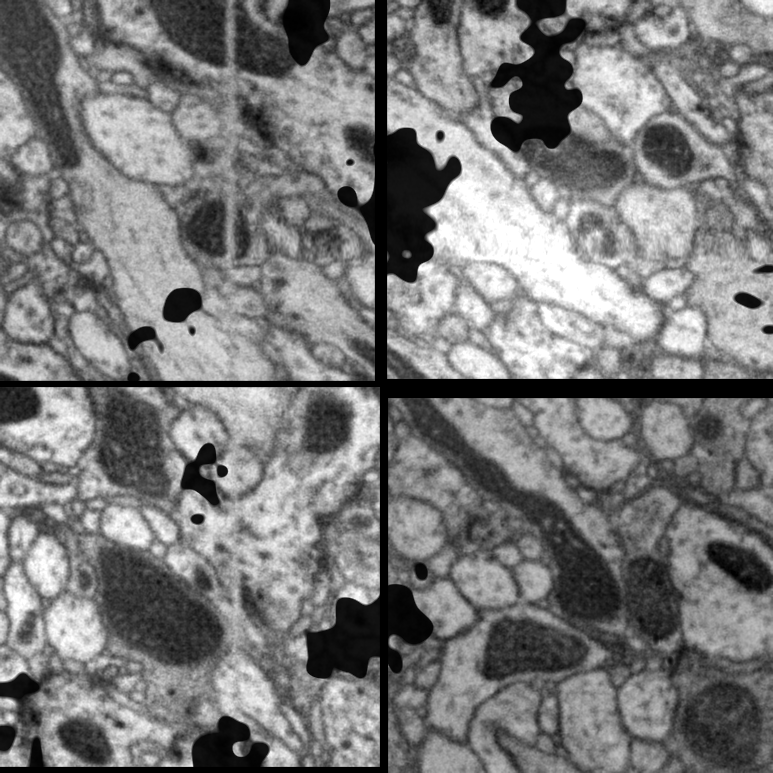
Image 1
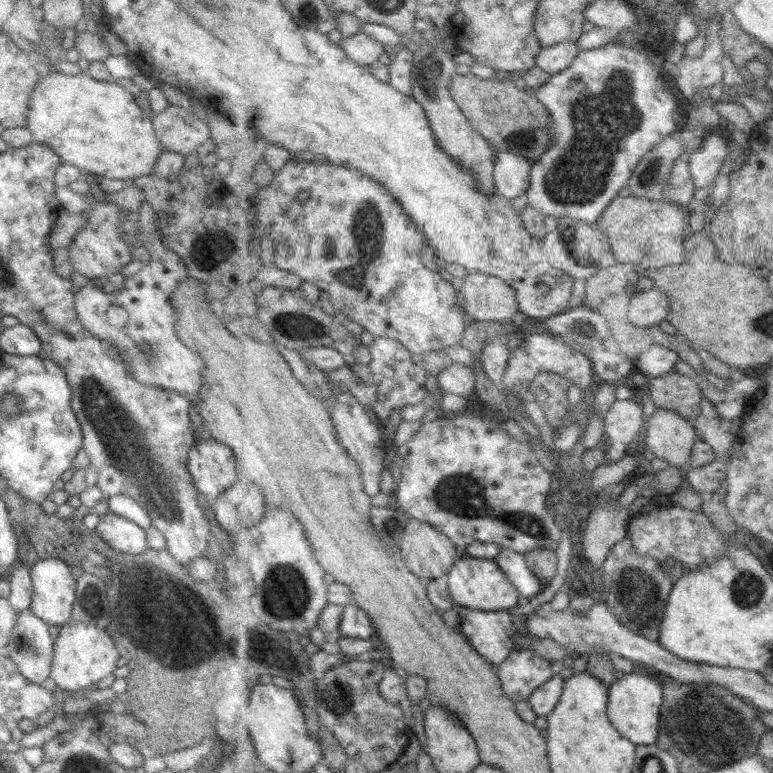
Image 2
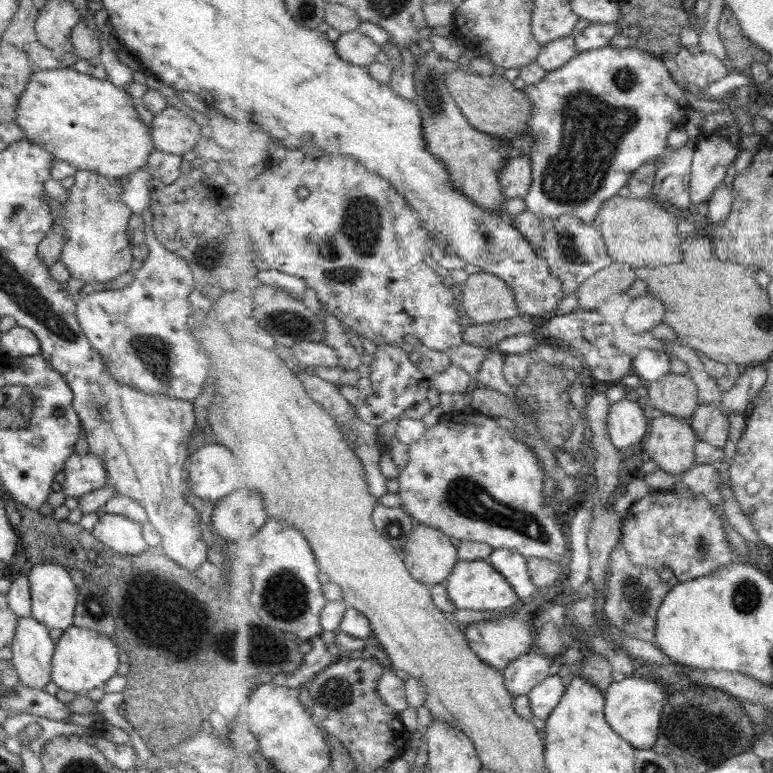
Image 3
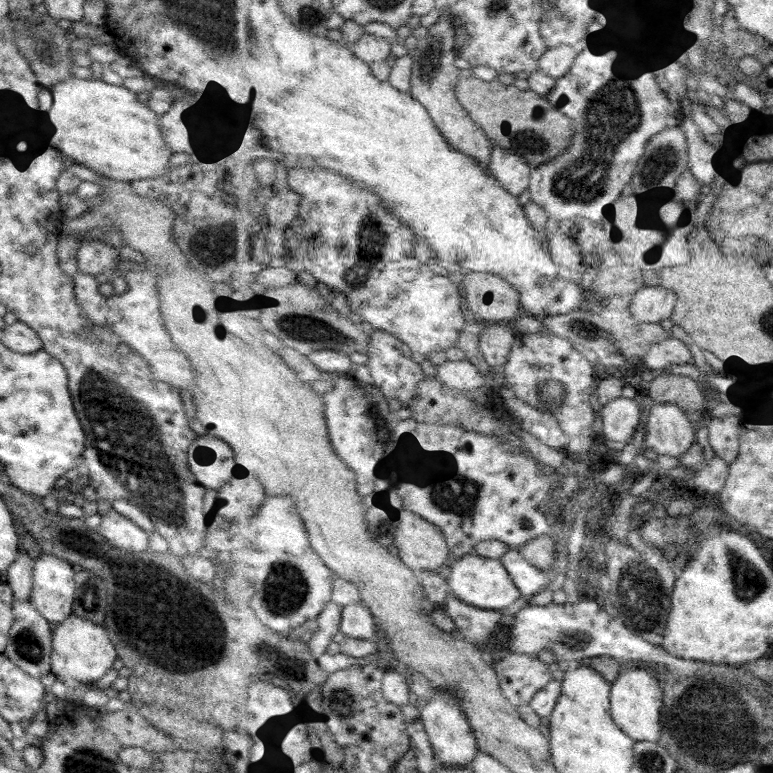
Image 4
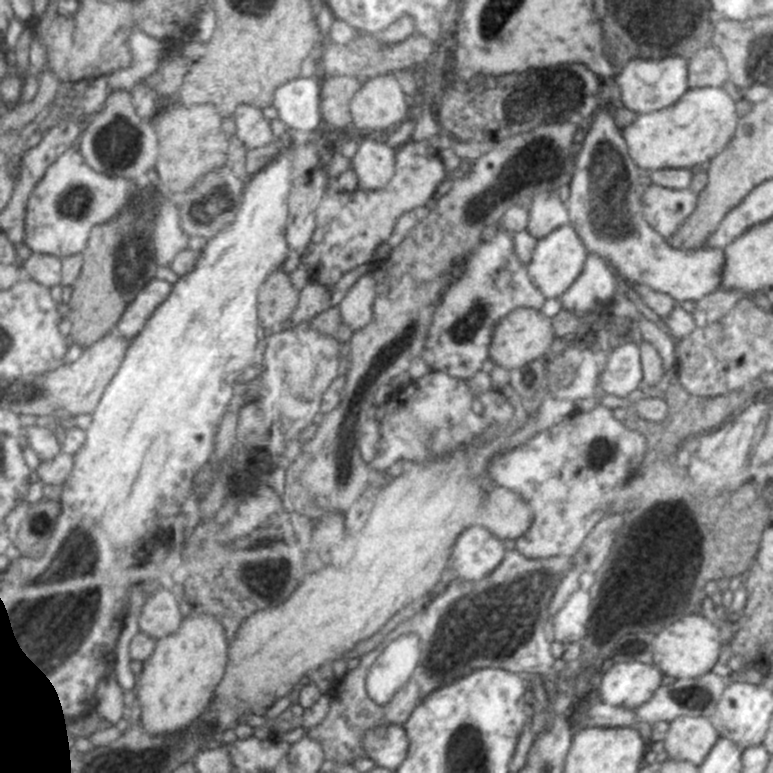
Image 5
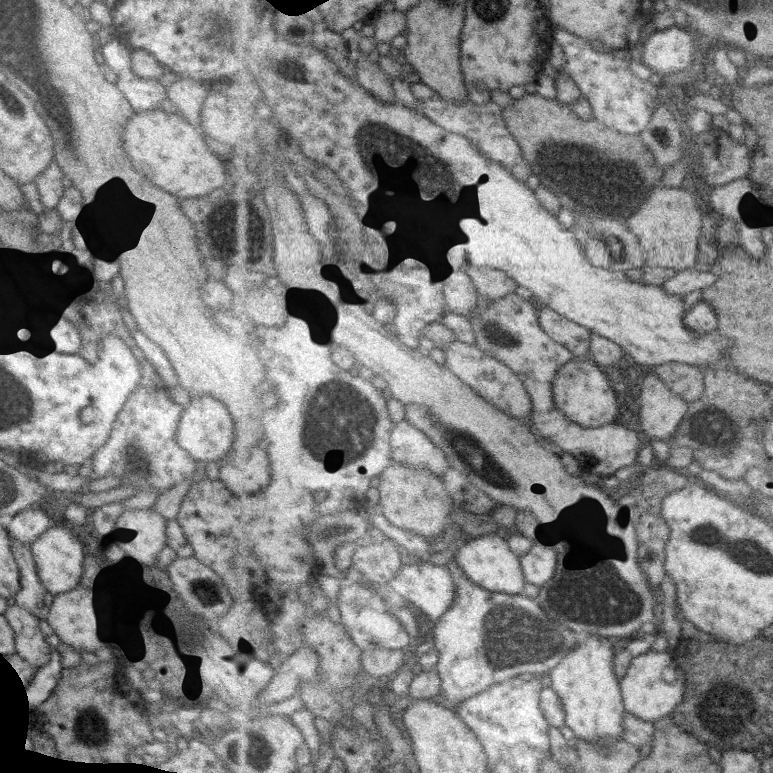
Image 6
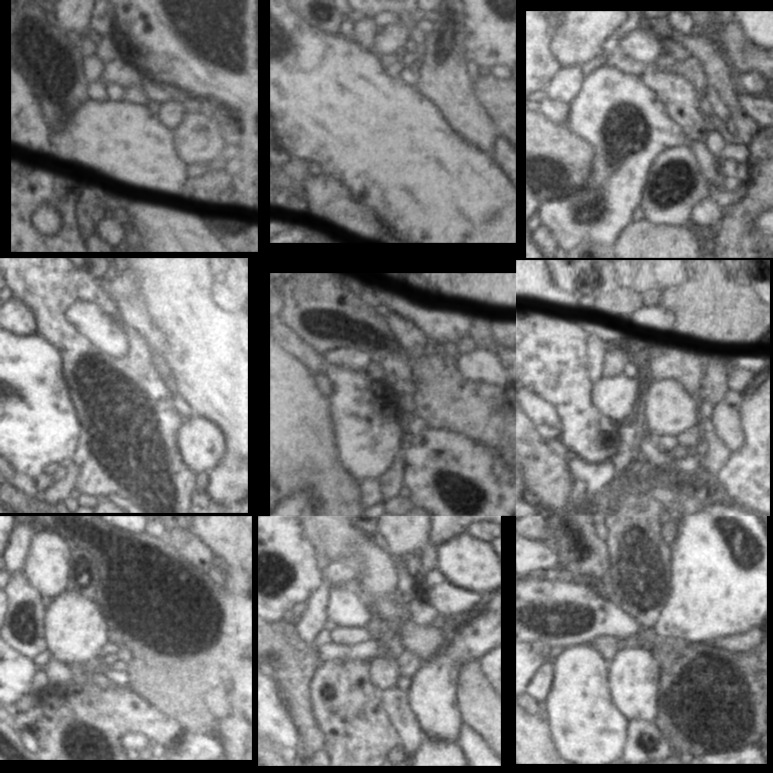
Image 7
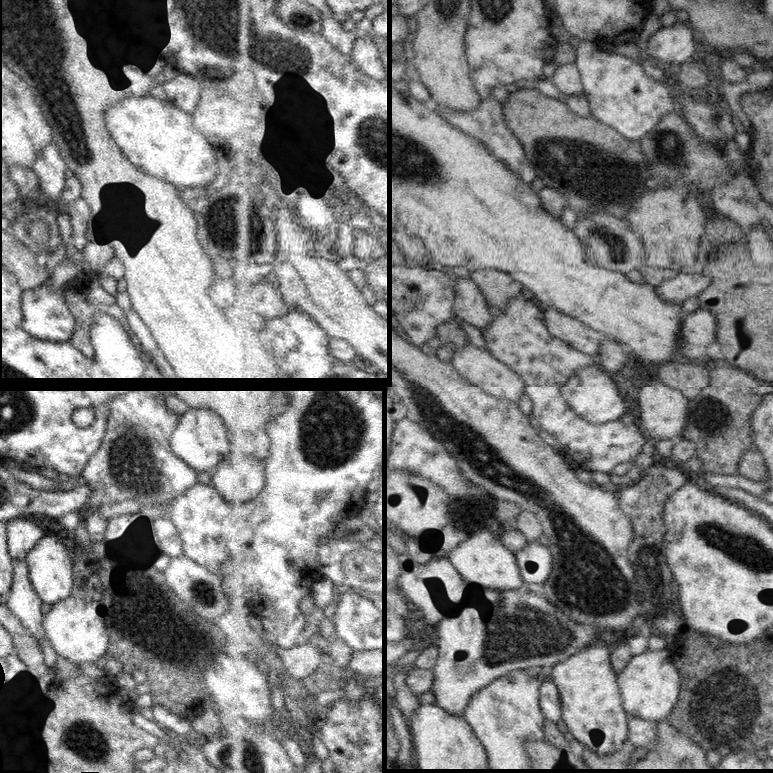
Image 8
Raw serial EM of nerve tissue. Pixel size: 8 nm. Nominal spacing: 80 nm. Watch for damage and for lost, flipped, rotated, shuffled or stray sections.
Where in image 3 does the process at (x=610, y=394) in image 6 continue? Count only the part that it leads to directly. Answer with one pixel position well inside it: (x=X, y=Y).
(x=629, y=425)

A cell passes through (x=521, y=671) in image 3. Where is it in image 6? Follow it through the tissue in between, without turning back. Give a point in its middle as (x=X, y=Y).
(x=509, y=719)

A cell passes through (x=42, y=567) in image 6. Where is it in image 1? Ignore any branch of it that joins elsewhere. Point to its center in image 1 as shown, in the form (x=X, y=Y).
(x=46, y=565)

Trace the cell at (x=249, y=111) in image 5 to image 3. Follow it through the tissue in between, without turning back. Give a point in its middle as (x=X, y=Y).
(x=644, y=315)

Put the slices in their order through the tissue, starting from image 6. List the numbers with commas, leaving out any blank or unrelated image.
6, 8, 1, 5, 7, 4, 2, 3

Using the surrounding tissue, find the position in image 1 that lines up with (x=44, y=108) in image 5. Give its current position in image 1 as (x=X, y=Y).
(x=716, y=86)

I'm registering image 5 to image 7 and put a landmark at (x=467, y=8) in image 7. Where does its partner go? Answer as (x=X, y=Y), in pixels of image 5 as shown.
(x=9, y=377)

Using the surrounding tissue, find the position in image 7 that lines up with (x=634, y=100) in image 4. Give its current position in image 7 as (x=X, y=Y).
(x=642, y=120)

